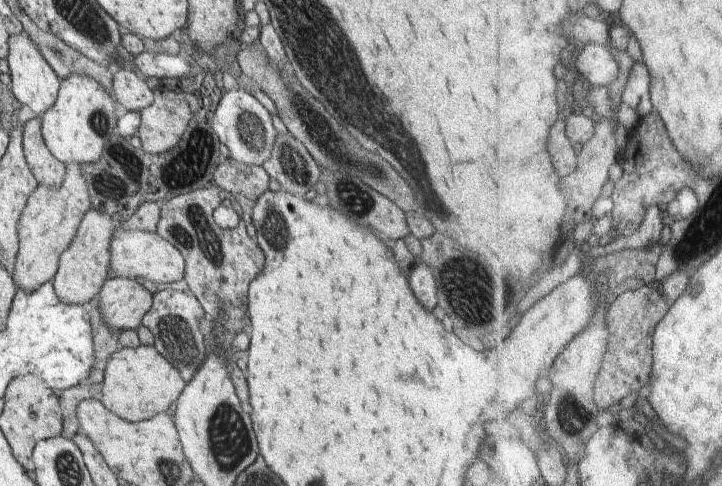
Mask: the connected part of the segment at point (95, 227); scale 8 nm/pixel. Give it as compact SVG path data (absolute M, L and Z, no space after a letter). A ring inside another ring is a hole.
M94 204L83 216L80 228L76 232L68 250L60 255L59 265L52 280L56 296L64 304L88 305L99 294L100 287L108 279L110 264L110 246L112 236L117 229L117 219L105 206Z

